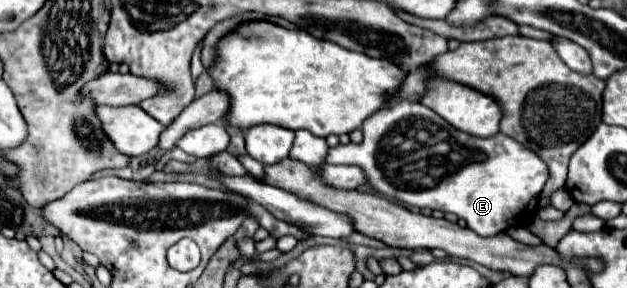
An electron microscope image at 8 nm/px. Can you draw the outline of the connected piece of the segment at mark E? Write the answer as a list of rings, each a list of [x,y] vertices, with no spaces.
[[[400,101],[380,109],[372,115],[372,119],[364,121],[362,131],[364,141],[360,145],[348,143],[330,147],[326,161],[330,165],[348,163],[362,167],[368,175],[368,183],[384,197],[394,199],[406,207],[430,207],[444,213],[454,213],[482,237],[492,237],[506,231],[508,227],[532,223],[538,195],[548,181],[548,165],[512,137],[504,133],[496,133],[492,137],[468,135],[446,123],[428,107],[414,101]]]

